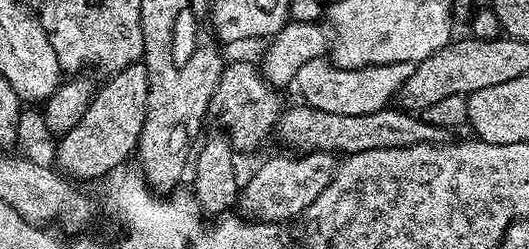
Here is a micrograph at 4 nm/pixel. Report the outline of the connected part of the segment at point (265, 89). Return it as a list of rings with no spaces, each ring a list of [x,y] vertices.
[[[236,60],[228,64],[216,78],[216,89],[212,95],[211,119],[221,124],[221,129],[237,128],[244,132],[244,144],[248,148],[255,146],[259,140],[264,140],[275,129],[276,121],[280,118],[282,103],[281,93],[264,79],[263,72],[255,63],[248,60]]]

